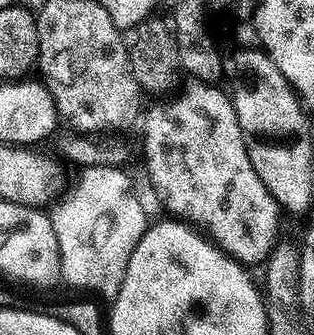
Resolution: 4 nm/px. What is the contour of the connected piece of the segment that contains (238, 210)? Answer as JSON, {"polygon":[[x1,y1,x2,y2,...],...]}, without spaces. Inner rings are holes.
{"polygon":[[189,79,173,101,144,110,145,169,166,214,188,218,242,265,260,266,279,235,279,206,251,167,232,97,217,87]]}

